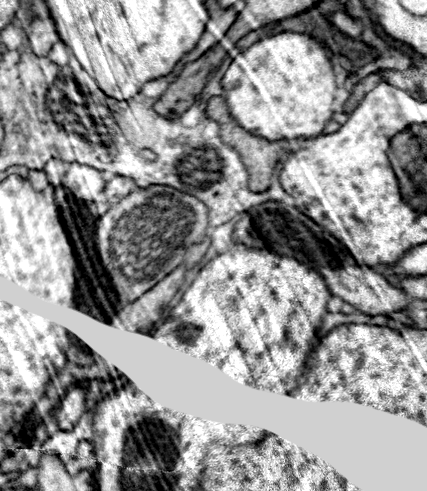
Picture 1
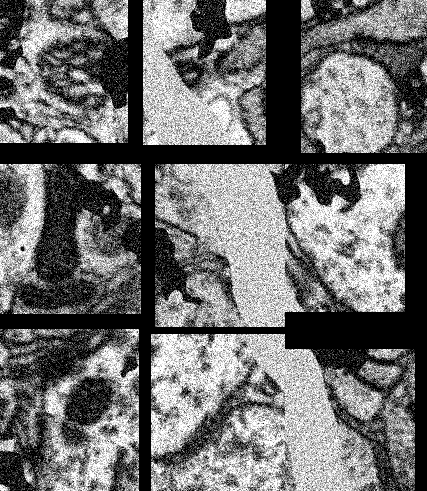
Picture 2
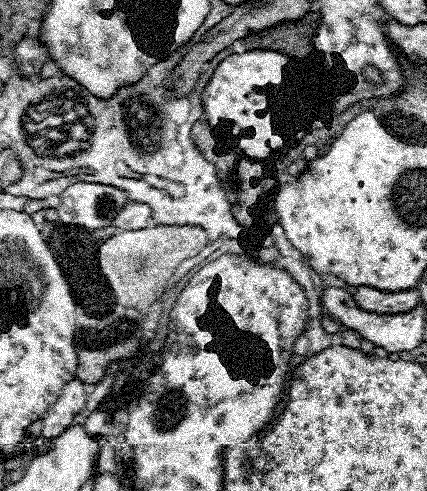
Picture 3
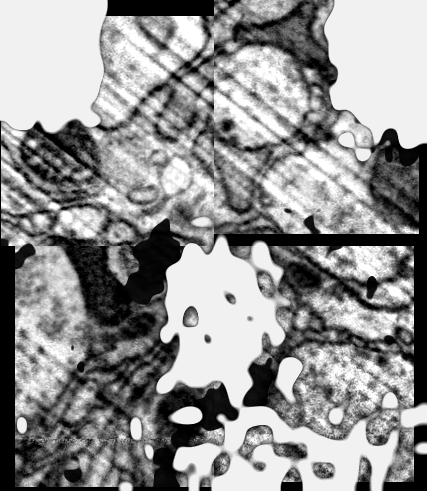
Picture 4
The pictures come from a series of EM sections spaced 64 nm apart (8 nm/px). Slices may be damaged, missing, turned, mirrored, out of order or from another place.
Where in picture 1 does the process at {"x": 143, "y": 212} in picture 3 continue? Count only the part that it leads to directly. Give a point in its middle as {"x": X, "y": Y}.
{"x": 117, "y": 189}

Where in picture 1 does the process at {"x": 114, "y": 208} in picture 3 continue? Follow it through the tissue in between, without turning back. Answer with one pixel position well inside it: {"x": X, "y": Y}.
{"x": 83, "y": 182}

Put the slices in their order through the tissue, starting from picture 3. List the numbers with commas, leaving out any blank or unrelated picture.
3, 2, 4, 1

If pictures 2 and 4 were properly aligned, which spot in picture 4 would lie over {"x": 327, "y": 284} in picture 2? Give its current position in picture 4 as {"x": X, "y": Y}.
{"x": 322, "y": 266}

